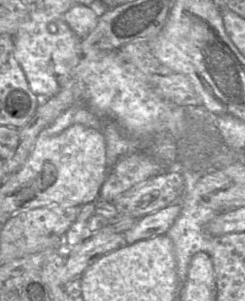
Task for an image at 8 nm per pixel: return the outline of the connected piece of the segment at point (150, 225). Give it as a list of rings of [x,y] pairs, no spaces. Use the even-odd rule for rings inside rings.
[[[179,202],[141,217],[129,229],[123,232],[126,245],[165,234],[181,212]]]

